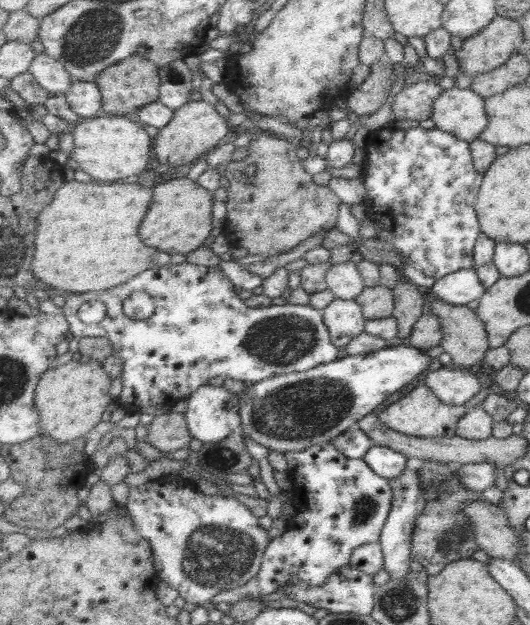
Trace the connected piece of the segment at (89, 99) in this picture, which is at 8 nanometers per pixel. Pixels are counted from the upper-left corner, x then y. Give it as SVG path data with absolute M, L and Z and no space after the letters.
M75 78L67 98L71 108L83 118L96 118L104 114L103 91L96 81L82 81Z

